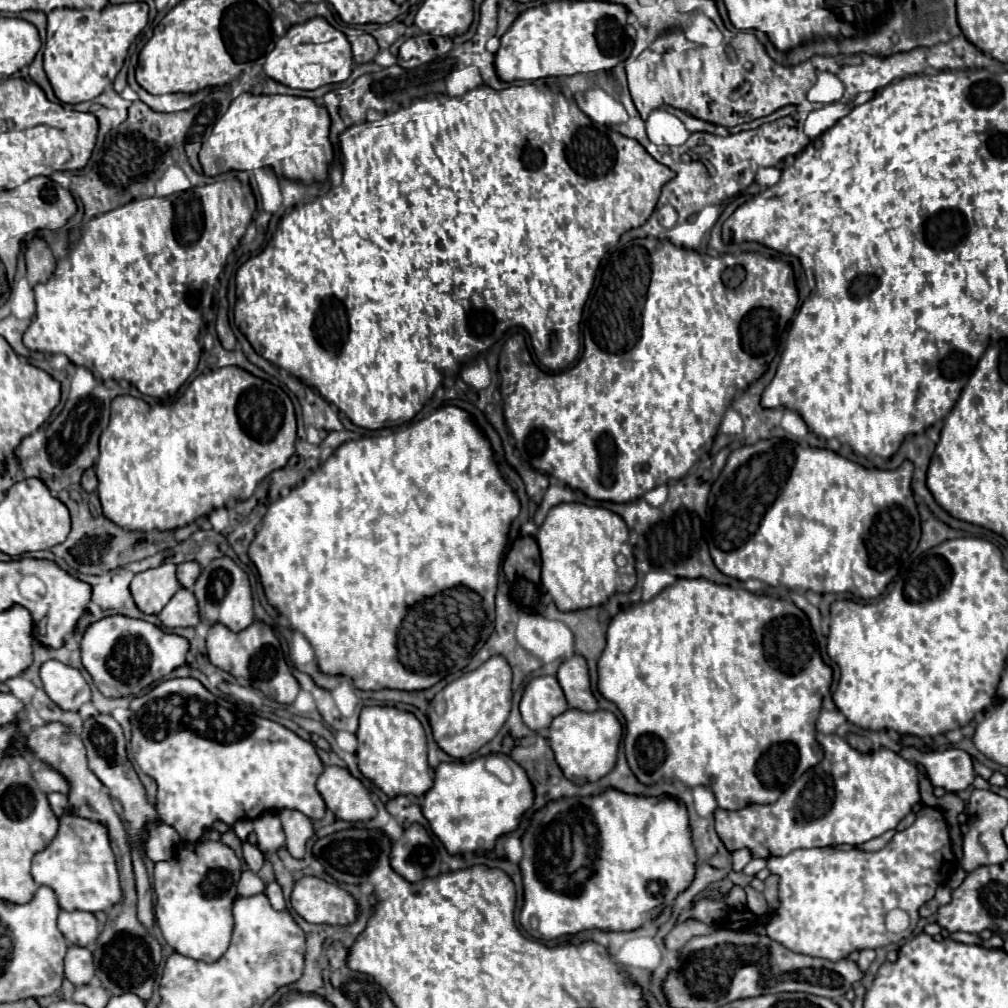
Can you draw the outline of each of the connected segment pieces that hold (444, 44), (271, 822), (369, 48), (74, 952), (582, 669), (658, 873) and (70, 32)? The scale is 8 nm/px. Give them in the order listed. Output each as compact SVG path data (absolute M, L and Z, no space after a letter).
M418 35L410 37L402 43L398 53L398 65L404 69L418 67L422 63L428 63L436 57L446 55L452 49L450 37L434 37L434 35Z
M268 811L266 815L260 815L258 819L254 819L252 823L254 823L254 833L258 837L258 847L262 853L276 851L278 847L284 845L286 837L278 819L278 813Z
M368 33L356 37L352 41L352 53L354 53L354 61L356 63L370 63L378 53L376 39L372 35L368 35Z
M78 945L68 947L66 957L64 957L64 975L76 987L90 983L94 977L92 951L88 951L86 947L78 947Z
M574 655L566 661L562 661L558 669L558 683L564 689L564 695L568 699L568 705L582 711L596 711L598 703L590 689L590 675L588 665L582 655Z
M602 791L598 795L588 795L588 797L562 797L546 803L540 811L536 811L530 817L530 827L528 831L520 837L524 855L520 861L520 871L522 871L522 883L524 883L524 905L520 911L520 923L522 927L536 939L558 939L564 935L574 935L584 929L604 929L604 931L632 931L638 929L646 919L656 917L662 907L670 905L674 897L684 891L690 881L694 879L696 871L696 853L692 845L692 835L690 835L690 825L688 825L688 813L686 805L680 799L674 797L660 797L652 805L652 797L642 797L642 795L622 795L622 791Z
M142 1L106 5L104 9L58 7L48 13L48 41L44 47L44 71L62 103L96 99L122 69L130 43L148 23L148 5Z

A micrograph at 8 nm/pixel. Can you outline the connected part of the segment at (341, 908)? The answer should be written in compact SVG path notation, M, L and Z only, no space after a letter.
M302 877L290 895L292 909L308 923L350 925L358 917L352 895L318 877Z

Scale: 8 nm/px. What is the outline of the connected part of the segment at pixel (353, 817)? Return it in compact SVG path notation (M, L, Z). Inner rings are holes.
M324 767L324 773L318 777L318 791L322 795L322 799L326 801L326 807L344 821L366 821L372 819L376 815L376 805L372 803L370 791L364 787L364 783L360 779L356 779L354 775L350 775L350 771L346 767Z

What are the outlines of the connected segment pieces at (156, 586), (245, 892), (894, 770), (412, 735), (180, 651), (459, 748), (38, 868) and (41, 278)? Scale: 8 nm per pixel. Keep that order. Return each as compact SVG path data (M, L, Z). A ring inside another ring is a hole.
M164 563L156 569L146 569L138 573L130 583L132 597L142 613L162 611L162 607L180 587L182 585L178 583L174 563Z
M244 871L242 877L240 877L240 883L238 883L238 895L240 897L250 897L250 895L258 895L262 891L264 891L262 879L252 871Z
M818 733L824 759L794 781L776 803L746 805L738 811L716 809L716 831L728 851L748 847L754 857L788 855L794 849L858 845L894 829L920 803L918 769L882 747L874 753L852 749L836 733Z
M362 707L358 737L358 767L388 797L416 795L422 797L434 783L434 773L426 759L426 735L422 723L408 711L396 707Z
M110 615L86 627L80 651L82 665L92 675L98 689L106 697L126 697L140 695L142 689L150 687L154 681L160 681L172 669L184 665L188 653L188 639L176 633L166 633L160 627L142 619Z
M502 655L490 657L478 669L448 683L436 697L444 705L438 721L430 723L438 747L454 759L466 759L486 745L506 723L512 707L512 669Z
M66 811L60 817L58 833L50 841L50 845L34 855L32 877L38 885L54 889L58 903L64 911L110 911L122 899L118 871L106 827L90 819L82 819L72 811Z
M34 235L26 249L26 267L28 267L28 283L34 287L36 283L44 283L56 267L56 259L40 235Z

